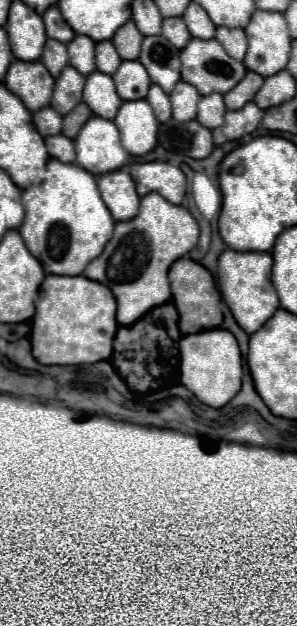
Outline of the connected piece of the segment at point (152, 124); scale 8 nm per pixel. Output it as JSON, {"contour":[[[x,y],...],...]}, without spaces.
{"contour":[[[127,100],[121,104],[115,120],[121,132],[123,148],[133,156],[143,156],[157,144],[159,122],[147,100]]]}

